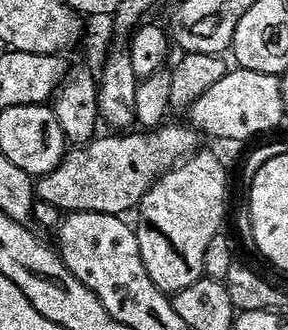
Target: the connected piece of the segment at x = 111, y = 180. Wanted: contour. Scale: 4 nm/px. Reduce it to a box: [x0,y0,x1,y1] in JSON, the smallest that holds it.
[36,123,199,215]

